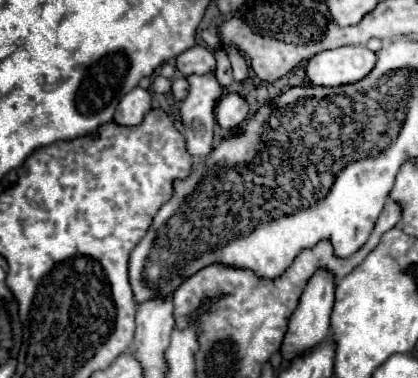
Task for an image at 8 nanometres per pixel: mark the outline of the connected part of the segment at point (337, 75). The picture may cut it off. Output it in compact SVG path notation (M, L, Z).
M344 45L320 51L308 61L306 75L312 85L336 87L366 77L376 63L376 53L364 45Z

